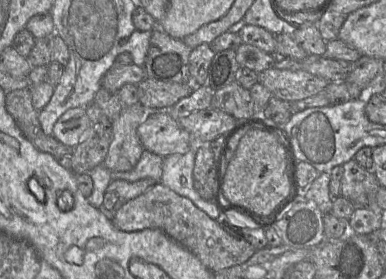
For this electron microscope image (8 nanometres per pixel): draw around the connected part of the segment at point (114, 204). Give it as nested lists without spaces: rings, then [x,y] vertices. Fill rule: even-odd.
[[[145,178],[135,182],[123,179],[114,179],[108,185],[99,211],[112,220],[116,212],[126,202],[138,197],[152,187],[156,182]]]

